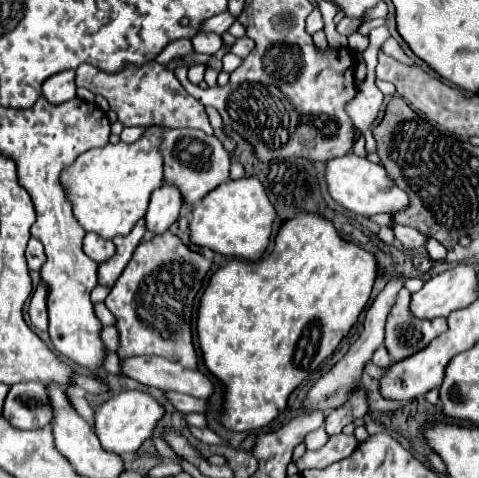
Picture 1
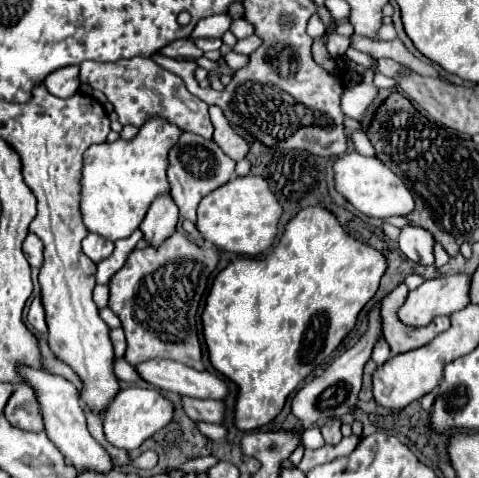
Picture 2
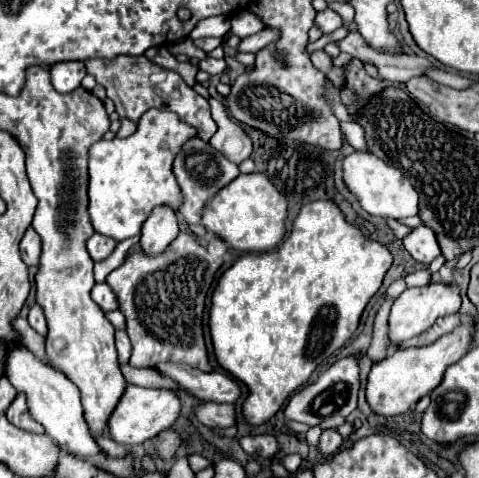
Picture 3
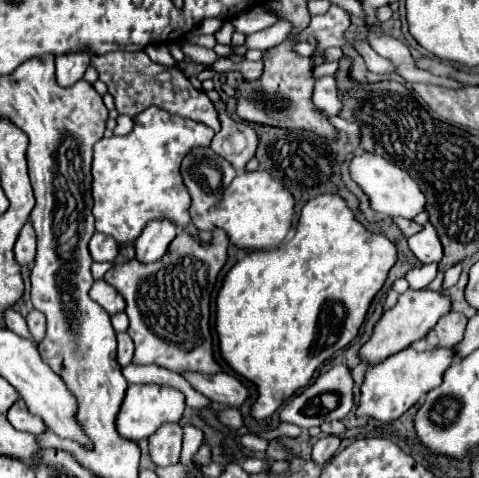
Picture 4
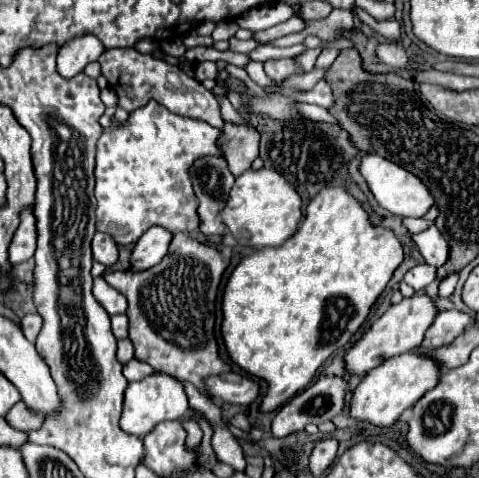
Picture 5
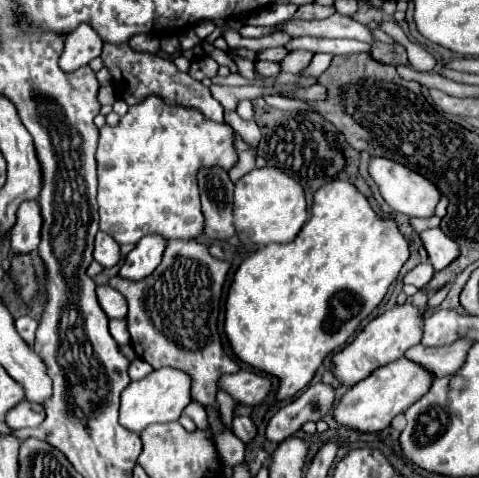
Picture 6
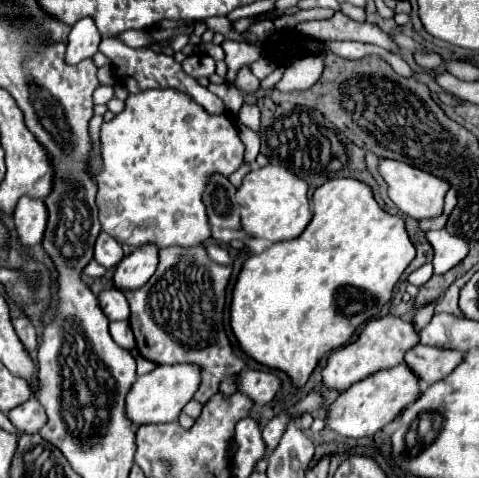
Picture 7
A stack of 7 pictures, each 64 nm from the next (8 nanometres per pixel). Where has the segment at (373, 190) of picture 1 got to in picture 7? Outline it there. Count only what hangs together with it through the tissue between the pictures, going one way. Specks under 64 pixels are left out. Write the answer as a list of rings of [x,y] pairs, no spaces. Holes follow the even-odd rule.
[[[386,158],[380,160],[378,172],[380,172],[382,180],[388,184],[388,198],[406,216],[422,220],[422,218],[434,218],[434,216],[442,214],[444,194],[448,192],[448,184],[444,180],[440,180],[440,178],[428,174],[428,172],[422,172],[418,168],[412,168],[412,166],[404,164],[404,162],[386,160]]]

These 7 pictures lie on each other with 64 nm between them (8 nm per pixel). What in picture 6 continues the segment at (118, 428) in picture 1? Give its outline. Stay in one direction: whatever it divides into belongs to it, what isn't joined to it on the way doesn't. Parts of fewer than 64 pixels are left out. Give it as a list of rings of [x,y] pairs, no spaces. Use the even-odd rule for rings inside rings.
[[[160,368],[150,372],[146,378],[138,382],[130,382],[128,388],[122,392],[120,424],[140,434],[150,424],[178,420],[188,404],[190,404],[190,378],[174,368]]]

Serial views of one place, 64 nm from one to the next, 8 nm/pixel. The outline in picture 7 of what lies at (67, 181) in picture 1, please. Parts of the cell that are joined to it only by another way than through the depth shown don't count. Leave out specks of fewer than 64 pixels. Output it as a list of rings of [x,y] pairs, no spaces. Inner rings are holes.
[[[146,90],[140,94],[132,94],[126,100],[126,108],[124,112],[116,114],[116,118],[112,122],[104,122],[100,128],[100,158],[102,158],[102,168],[96,176],[98,182],[98,196],[96,196],[96,204],[100,208],[100,222],[102,222],[102,230],[106,234],[110,234],[112,238],[116,238],[120,244],[128,244],[128,246],[142,246],[146,242],[154,242],[160,248],[178,244],[178,246],[198,246],[204,240],[210,238],[210,224],[208,224],[208,216],[206,216],[206,208],[202,204],[202,192],[206,188],[208,178],[214,172],[220,172],[224,176],[230,176],[234,170],[240,168],[242,160],[244,160],[244,144],[238,138],[238,130],[236,130],[236,122],[232,116],[228,114],[220,114],[220,116],[212,116],[208,112],[204,112],[204,108],[200,108],[192,98],[188,98],[182,92],[176,90]]]

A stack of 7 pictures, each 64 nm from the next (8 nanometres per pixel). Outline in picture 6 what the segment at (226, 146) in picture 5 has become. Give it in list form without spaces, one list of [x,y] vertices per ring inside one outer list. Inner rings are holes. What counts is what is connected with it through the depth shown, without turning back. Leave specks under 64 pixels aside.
[[[234,134],[234,148],[238,154],[238,162],[228,170],[230,178],[236,182],[240,180],[248,170],[254,168],[254,160],[256,160],[256,148],[246,144],[238,134]]]

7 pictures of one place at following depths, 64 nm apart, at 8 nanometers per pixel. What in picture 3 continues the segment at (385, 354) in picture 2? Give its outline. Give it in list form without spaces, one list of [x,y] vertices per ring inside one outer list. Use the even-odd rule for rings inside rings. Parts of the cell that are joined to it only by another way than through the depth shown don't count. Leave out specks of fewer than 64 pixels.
[[[384,302],[376,314],[374,320],[374,336],[368,346],[368,358],[372,362],[380,362],[390,354],[390,340],[388,340],[388,314],[390,314],[392,302]]]

